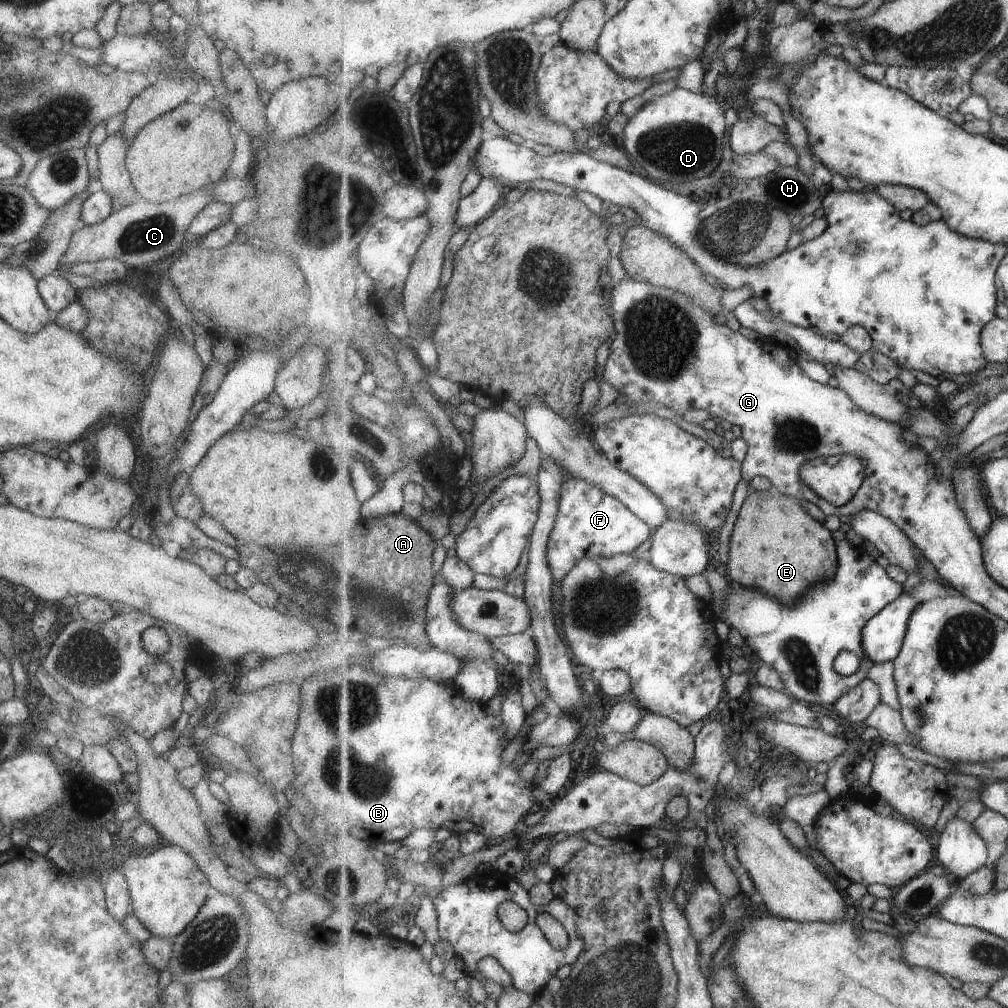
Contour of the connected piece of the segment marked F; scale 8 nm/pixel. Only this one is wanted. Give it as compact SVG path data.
M571 477L563 482L559 514L549 540L549 566L554 582L559 584L583 560L593 556L609 557L631 554L651 536L651 525L639 518L620 500L587 480Z

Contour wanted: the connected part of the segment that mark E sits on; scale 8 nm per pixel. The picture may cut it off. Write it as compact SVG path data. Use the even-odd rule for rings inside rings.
M750 490L739 514L726 571L734 584L763 590L781 604L795 606L809 588L835 576L839 559L834 534L807 514L793 495Z

